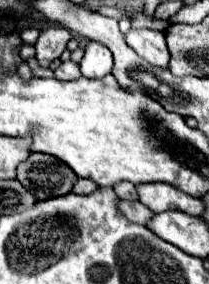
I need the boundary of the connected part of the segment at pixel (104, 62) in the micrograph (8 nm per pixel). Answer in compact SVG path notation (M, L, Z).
M89 41L85 45L85 55L81 59L81 73L83 77L89 77L89 79L101 79L105 77L107 73L111 73L111 67L113 67L113 55L111 51L99 43L99 41Z

